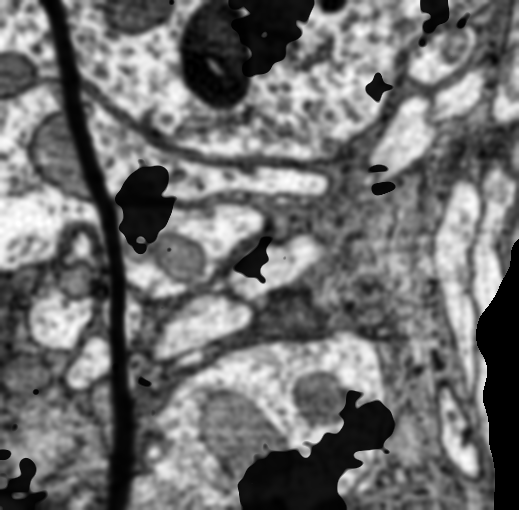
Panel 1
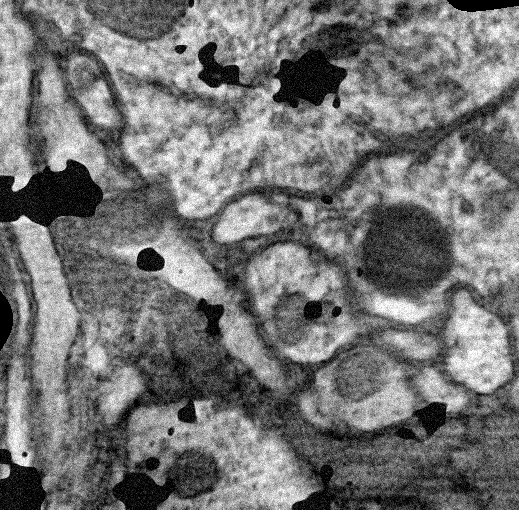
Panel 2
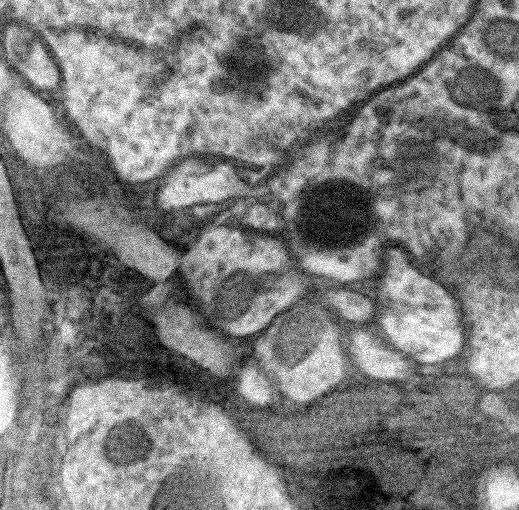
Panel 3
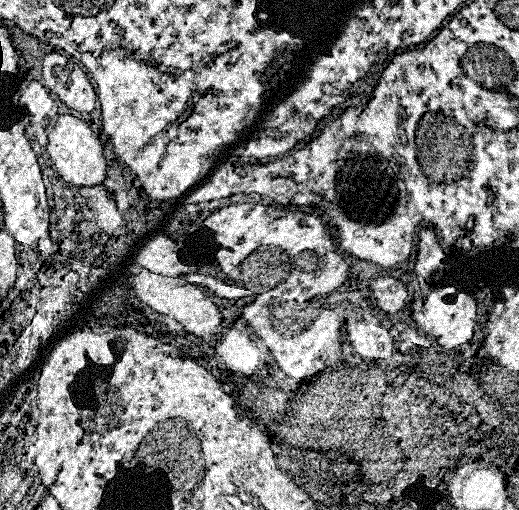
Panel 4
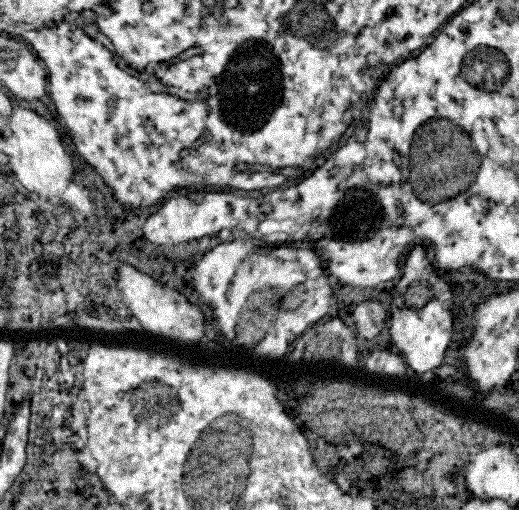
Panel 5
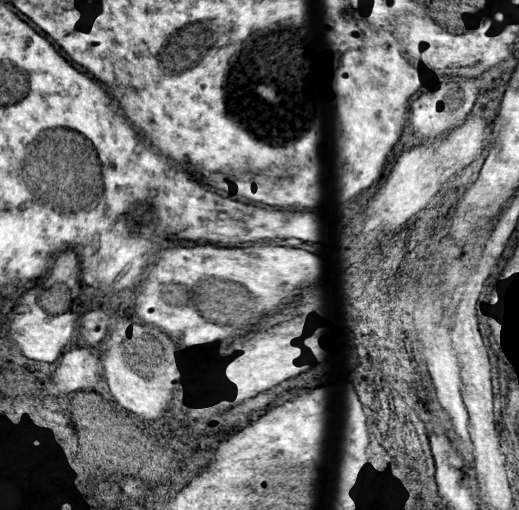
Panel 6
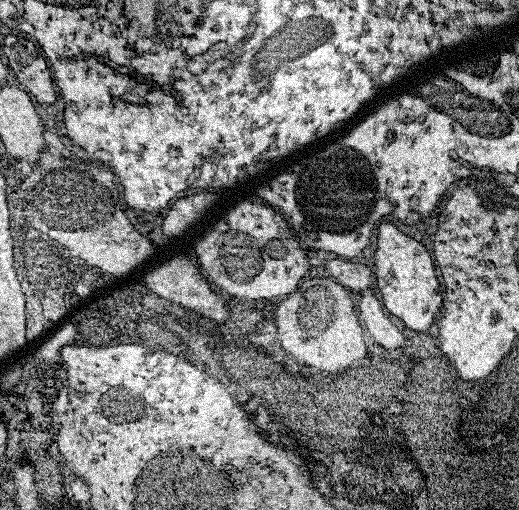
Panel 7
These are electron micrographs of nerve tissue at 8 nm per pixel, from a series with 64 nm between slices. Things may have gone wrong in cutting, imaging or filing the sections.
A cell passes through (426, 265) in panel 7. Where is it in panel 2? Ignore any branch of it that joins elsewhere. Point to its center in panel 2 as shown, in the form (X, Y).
(478, 356)

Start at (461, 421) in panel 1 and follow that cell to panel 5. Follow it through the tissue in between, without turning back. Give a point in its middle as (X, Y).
(13, 449)

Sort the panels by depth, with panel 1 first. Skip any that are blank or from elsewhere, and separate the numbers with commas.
1, 6, 5, 4, 3, 2, 7

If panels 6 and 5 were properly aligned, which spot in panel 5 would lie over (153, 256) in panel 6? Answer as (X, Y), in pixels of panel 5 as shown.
(332, 253)

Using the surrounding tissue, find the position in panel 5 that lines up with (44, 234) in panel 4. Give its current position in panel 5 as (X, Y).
(1, 240)

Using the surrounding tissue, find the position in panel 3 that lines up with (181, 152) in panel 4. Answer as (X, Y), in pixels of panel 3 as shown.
(159, 131)

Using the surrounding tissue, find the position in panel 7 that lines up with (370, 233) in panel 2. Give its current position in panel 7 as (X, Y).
(301, 180)

